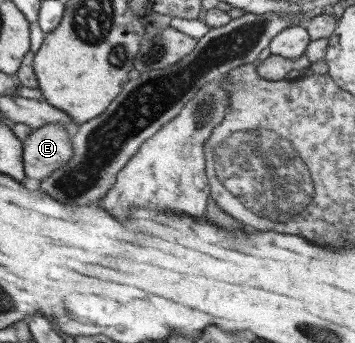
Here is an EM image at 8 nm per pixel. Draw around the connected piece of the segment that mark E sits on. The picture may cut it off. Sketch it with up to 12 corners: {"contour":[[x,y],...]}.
{"contour":[[59,123],[27,134],[25,177],[40,181],[67,164],[71,136]]}

